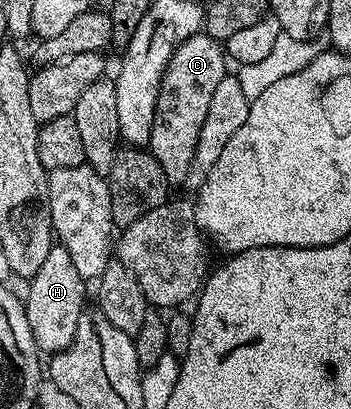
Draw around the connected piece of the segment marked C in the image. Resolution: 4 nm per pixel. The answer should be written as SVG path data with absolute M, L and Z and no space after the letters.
M204 33L192 35L187 41L175 49L171 61L165 70L165 76L159 89L159 101L155 105L155 125L151 125L151 141L148 150L152 151L155 161L163 165L163 173L169 178L170 184L184 184L187 173L191 169L191 161L195 157L195 144L199 141L199 129L203 129L203 121L207 118L207 108L211 106L211 96L219 81L227 73L227 56L218 40Z

